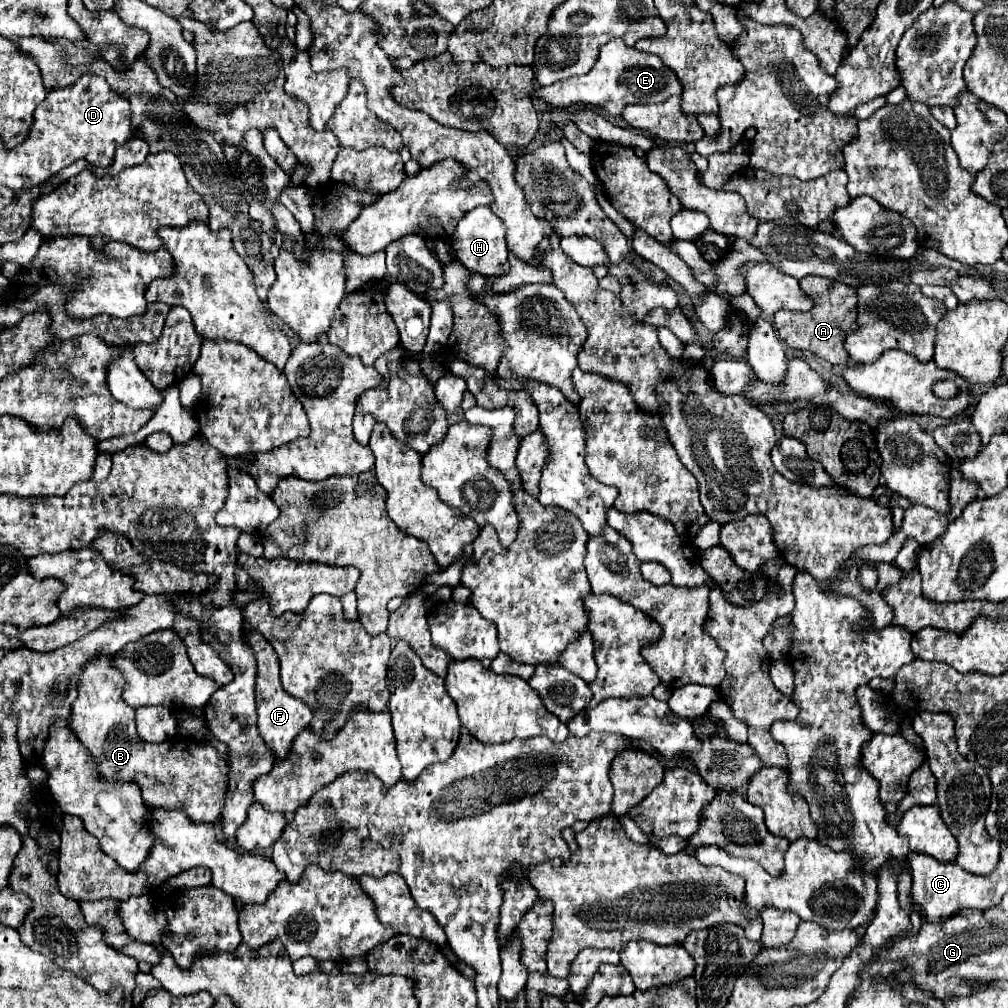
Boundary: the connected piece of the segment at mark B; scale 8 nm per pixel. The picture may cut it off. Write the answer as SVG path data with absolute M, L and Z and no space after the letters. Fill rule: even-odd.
M98 656L84 668L78 700L72 704L68 728L92 754L100 778L108 782L136 782L148 808L182 810L194 822L216 822L228 792L228 766L220 754L188 736L162 744L140 740L134 722L134 708L122 700L124 676L112 666L112 658Z

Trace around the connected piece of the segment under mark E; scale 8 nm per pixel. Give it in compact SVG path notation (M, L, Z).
M616 38L600 48L600 56L588 74L560 80L548 88L540 88L538 98L542 98L554 108L598 104L610 116L618 116L628 104L652 104L652 102L660 104L670 96L680 96L680 94L682 94L682 84L676 72L672 72L672 68L664 66L664 62L656 54L638 52L636 48L628 48L624 40Z

